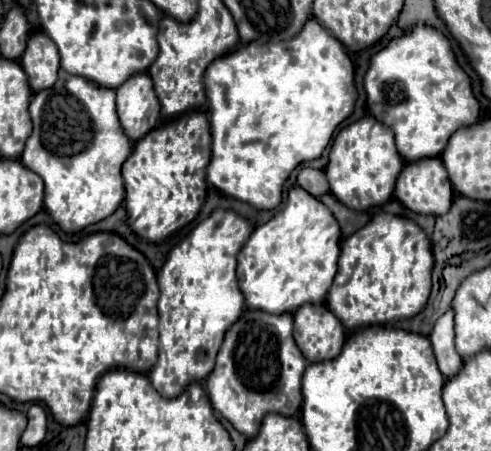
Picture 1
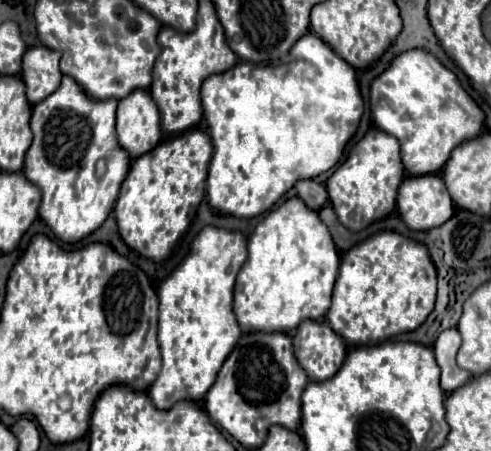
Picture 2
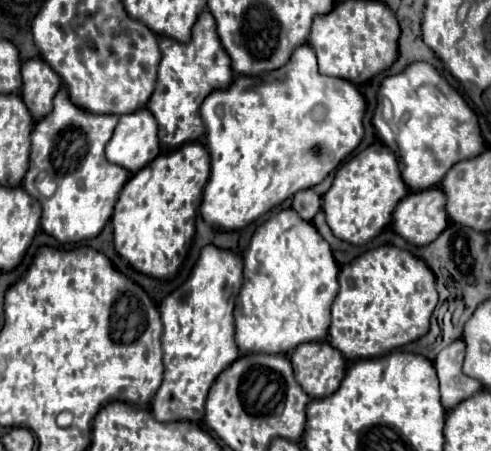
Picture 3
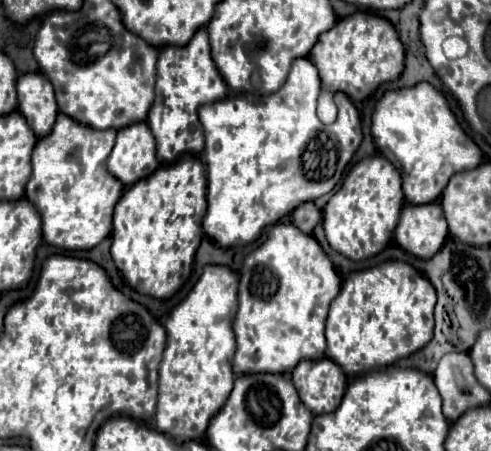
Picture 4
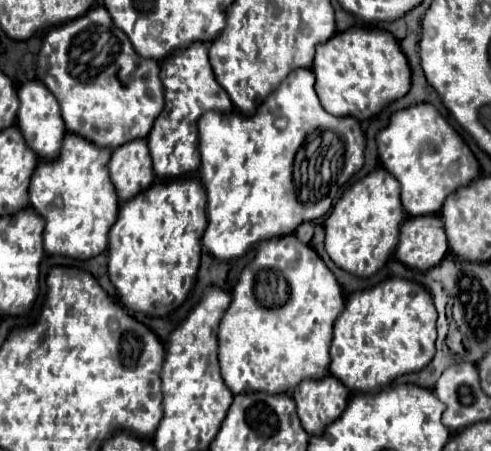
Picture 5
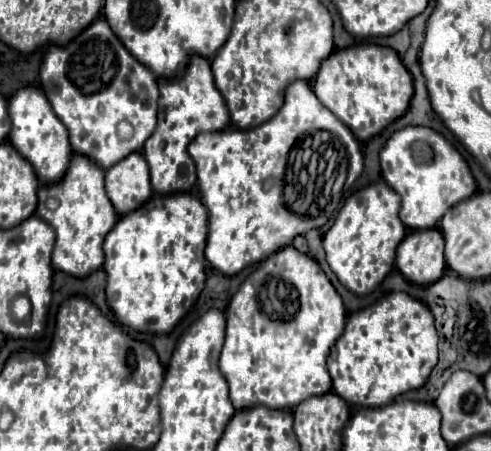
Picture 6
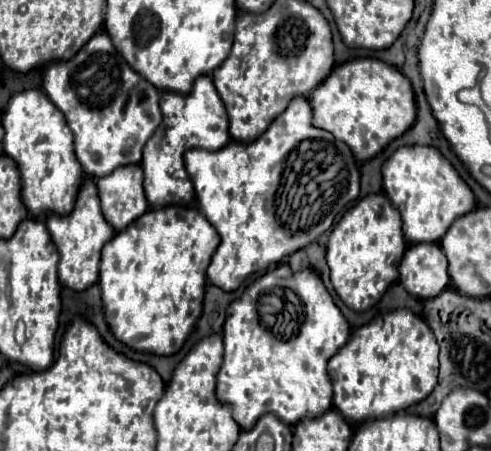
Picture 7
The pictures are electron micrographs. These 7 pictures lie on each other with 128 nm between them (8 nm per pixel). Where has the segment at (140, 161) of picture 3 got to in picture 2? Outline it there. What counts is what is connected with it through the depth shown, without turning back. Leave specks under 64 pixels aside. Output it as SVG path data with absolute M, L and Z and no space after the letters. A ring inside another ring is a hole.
M132 90L118 102L118 142L132 158L150 152L162 140L160 112L148 90Z

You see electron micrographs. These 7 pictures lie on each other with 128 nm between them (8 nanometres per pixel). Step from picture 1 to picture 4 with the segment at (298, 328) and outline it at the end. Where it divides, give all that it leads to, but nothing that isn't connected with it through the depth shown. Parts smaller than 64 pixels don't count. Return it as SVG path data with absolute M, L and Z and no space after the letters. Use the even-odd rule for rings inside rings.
M330 358L300 360L292 370L292 382L312 414L324 414L338 408L348 376Z

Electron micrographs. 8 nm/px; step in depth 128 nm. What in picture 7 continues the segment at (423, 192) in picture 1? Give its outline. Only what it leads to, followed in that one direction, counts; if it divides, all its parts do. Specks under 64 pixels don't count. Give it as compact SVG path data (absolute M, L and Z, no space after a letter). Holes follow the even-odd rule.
M410 244L400 262L400 282L412 296L434 298L450 282L446 266L438 244Z

